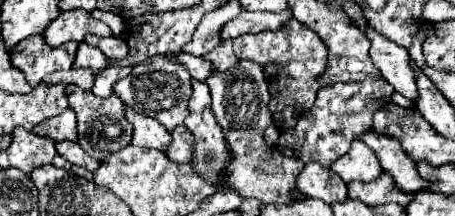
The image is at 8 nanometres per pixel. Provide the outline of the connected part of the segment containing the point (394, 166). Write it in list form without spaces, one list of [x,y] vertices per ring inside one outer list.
[[[368,130],[368,134],[362,134],[360,140],[376,152],[382,170],[392,176],[398,190],[404,190],[406,194],[416,194],[426,190],[426,182],[418,178],[414,162],[406,156],[406,152],[400,148],[400,144],[394,138],[372,134]]]

